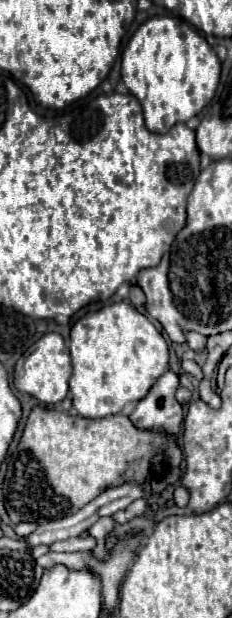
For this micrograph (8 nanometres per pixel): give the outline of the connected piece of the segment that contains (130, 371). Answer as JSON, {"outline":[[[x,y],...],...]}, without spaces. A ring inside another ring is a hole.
{"outline":[[[129,303],[105,305],[101,311],[89,313],[83,319],[79,319],[71,327],[69,349],[73,359],[73,375],[69,379],[69,397],[77,413],[85,419],[103,419],[103,417],[121,413],[127,403],[141,401],[149,393],[149,389],[155,385],[157,377],[161,377],[169,369],[167,341],[157,331],[157,327]]]}

